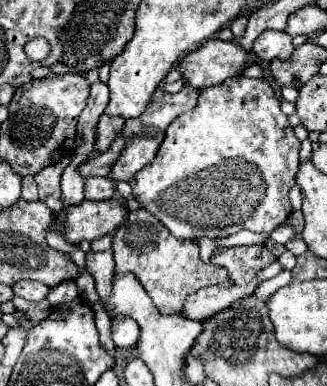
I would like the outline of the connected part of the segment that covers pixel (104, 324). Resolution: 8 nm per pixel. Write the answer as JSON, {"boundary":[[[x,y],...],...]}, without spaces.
{"boundary":[[[96,302],[92,308],[96,312],[96,326],[98,326],[98,332],[100,332],[100,343],[102,346],[106,346],[106,350],[111,354],[114,354],[116,346],[114,346],[114,342],[110,338],[110,318],[108,318],[108,312],[104,310],[104,306],[100,302]]]}

